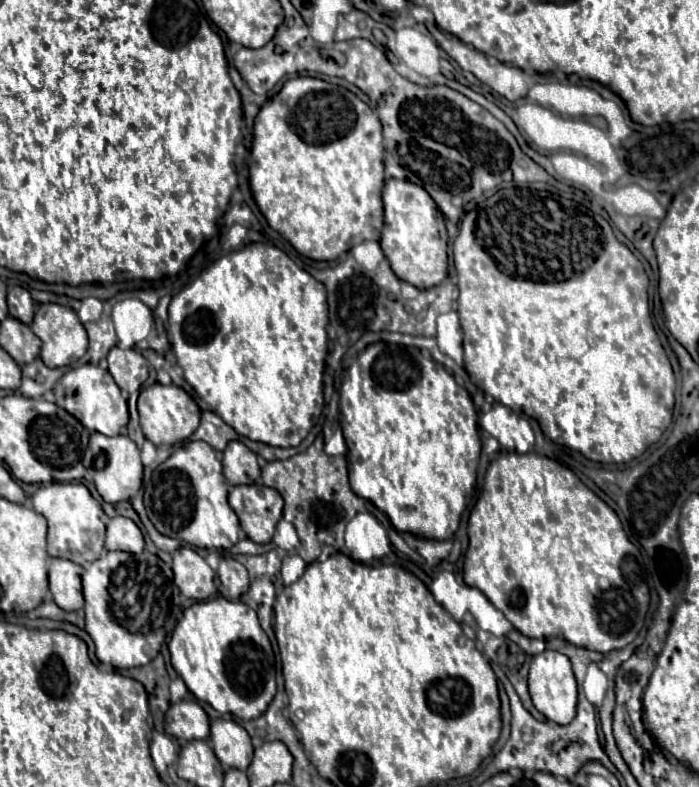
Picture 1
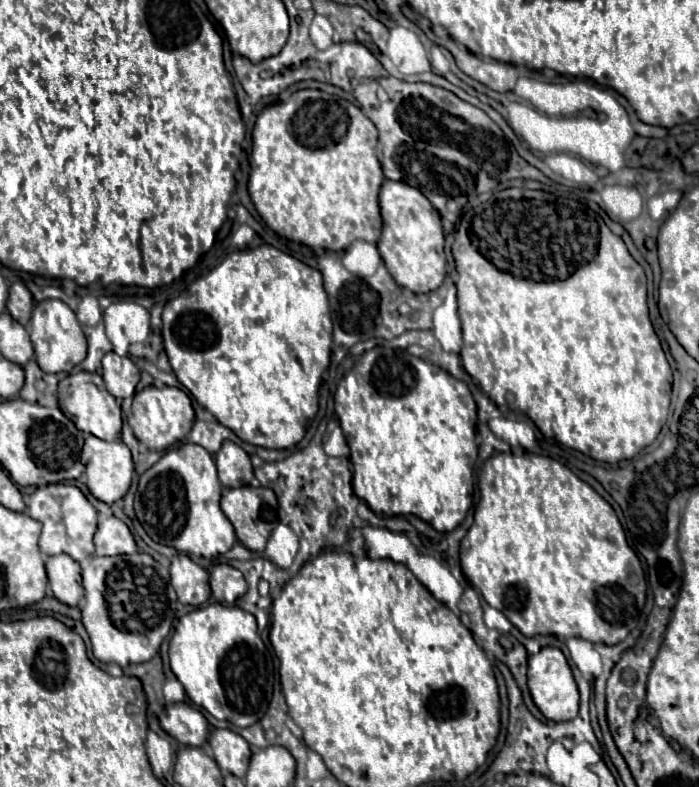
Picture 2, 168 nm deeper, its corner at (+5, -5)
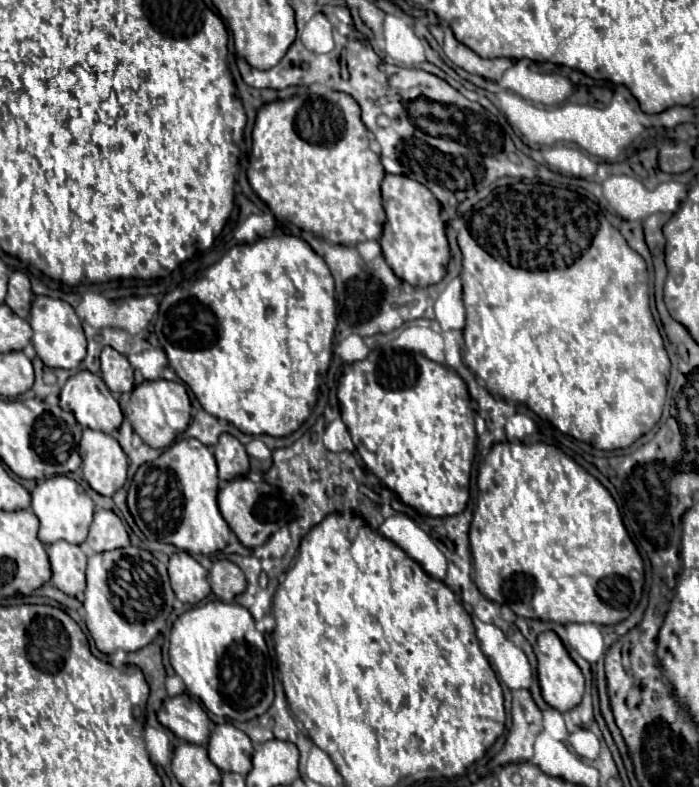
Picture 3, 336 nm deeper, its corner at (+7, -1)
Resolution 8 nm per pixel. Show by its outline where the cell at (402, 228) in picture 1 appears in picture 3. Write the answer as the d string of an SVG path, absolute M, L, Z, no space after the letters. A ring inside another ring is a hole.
M387 174L383 178L381 192L387 222L383 226L383 236L379 242L387 264L403 282L409 282L411 286L425 288L441 282L451 254L445 236L445 222L441 220L439 200L417 180L393 174Z

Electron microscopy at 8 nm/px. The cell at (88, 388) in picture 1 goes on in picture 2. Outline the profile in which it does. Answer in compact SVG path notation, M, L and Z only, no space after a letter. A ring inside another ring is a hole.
M77 372L77 374L69 374L67 378L63 378L59 382L59 390L57 390L57 398L59 398L59 408L61 412L83 432L89 432L101 440L117 440L119 432L121 432L121 406L115 402L115 398L107 392L103 378L97 372Z

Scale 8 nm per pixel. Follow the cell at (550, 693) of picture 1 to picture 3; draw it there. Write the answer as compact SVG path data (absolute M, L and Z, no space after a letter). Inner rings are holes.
M547 630L547 632L541 632L537 636L537 644L533 646L535 650L535 656L537 656L537 678L539 678L539 686L541 686L541 694L545 698L545 702L553 708L557 708L559 712L565 712L565 710L571 710L575 708L581 698L583 698L583 692L585 692L585 678L581 674L581 668L573 662L573 658L569 656L567 648L563 646L561 638L553 632L553 630Z

